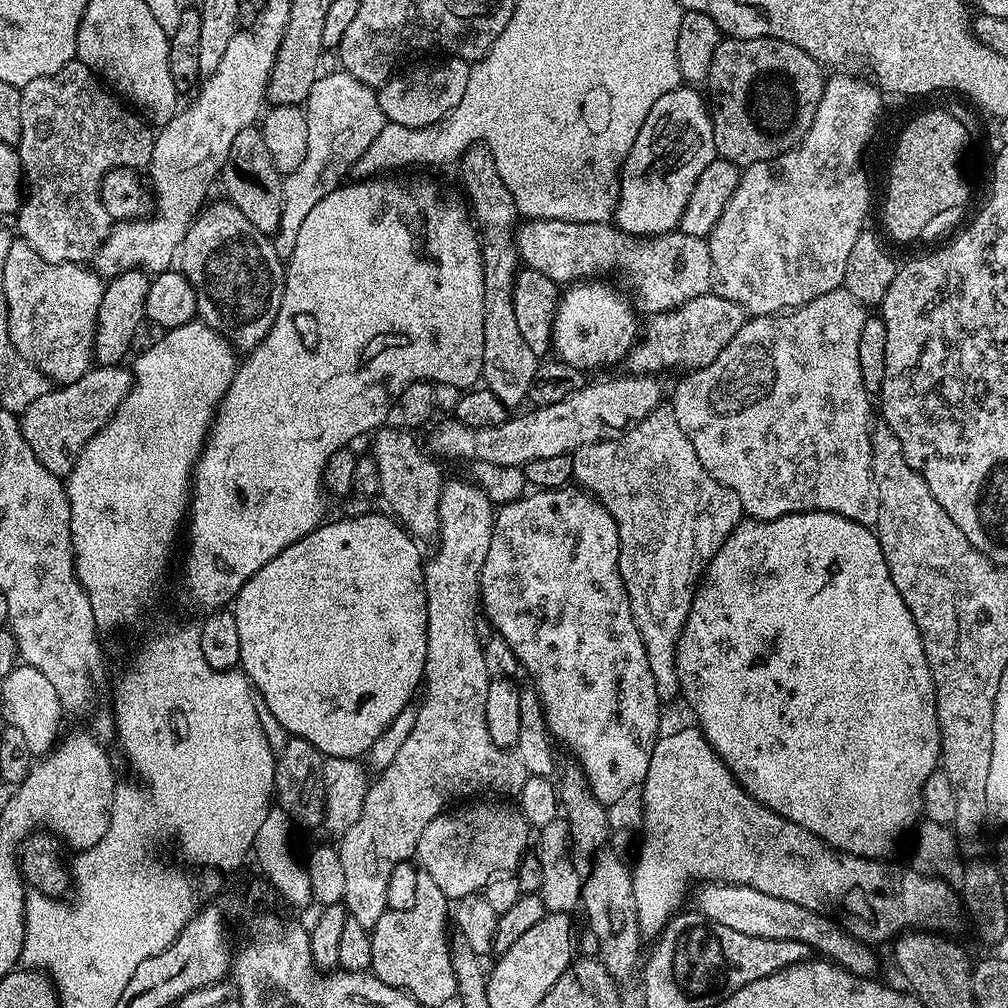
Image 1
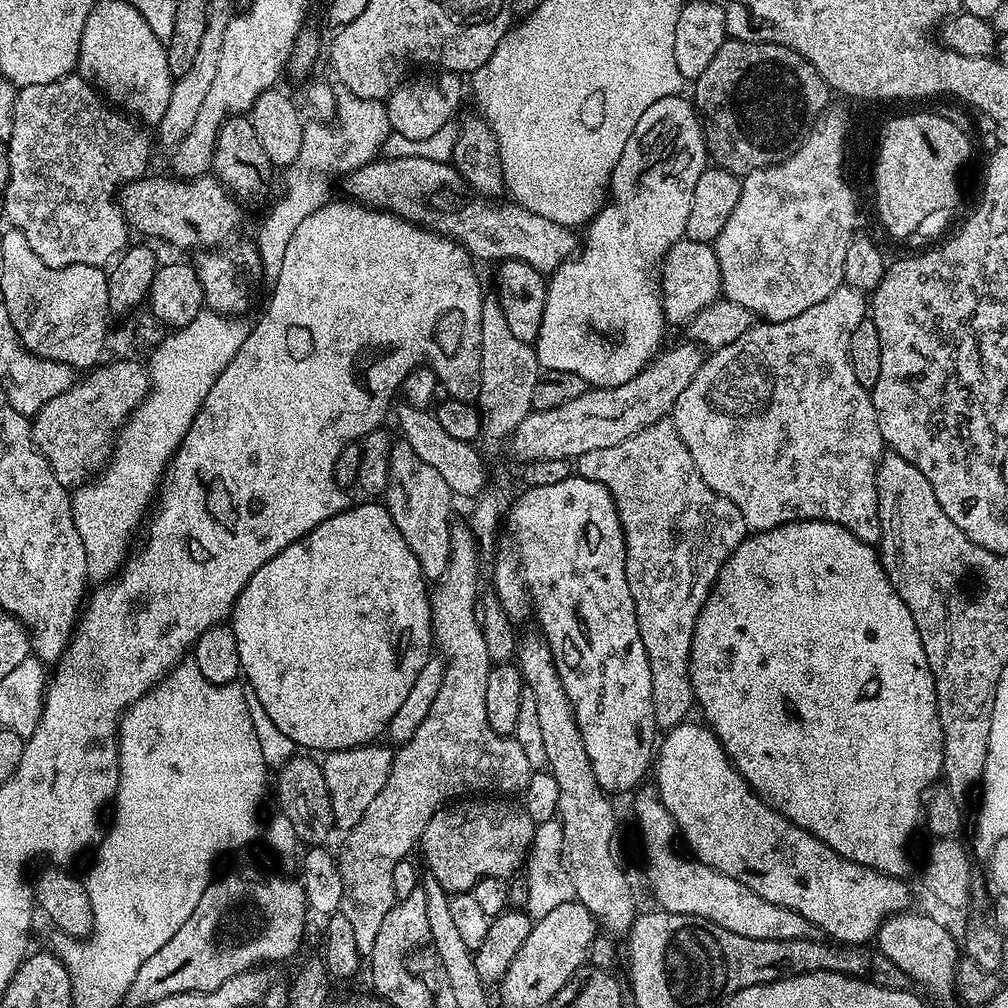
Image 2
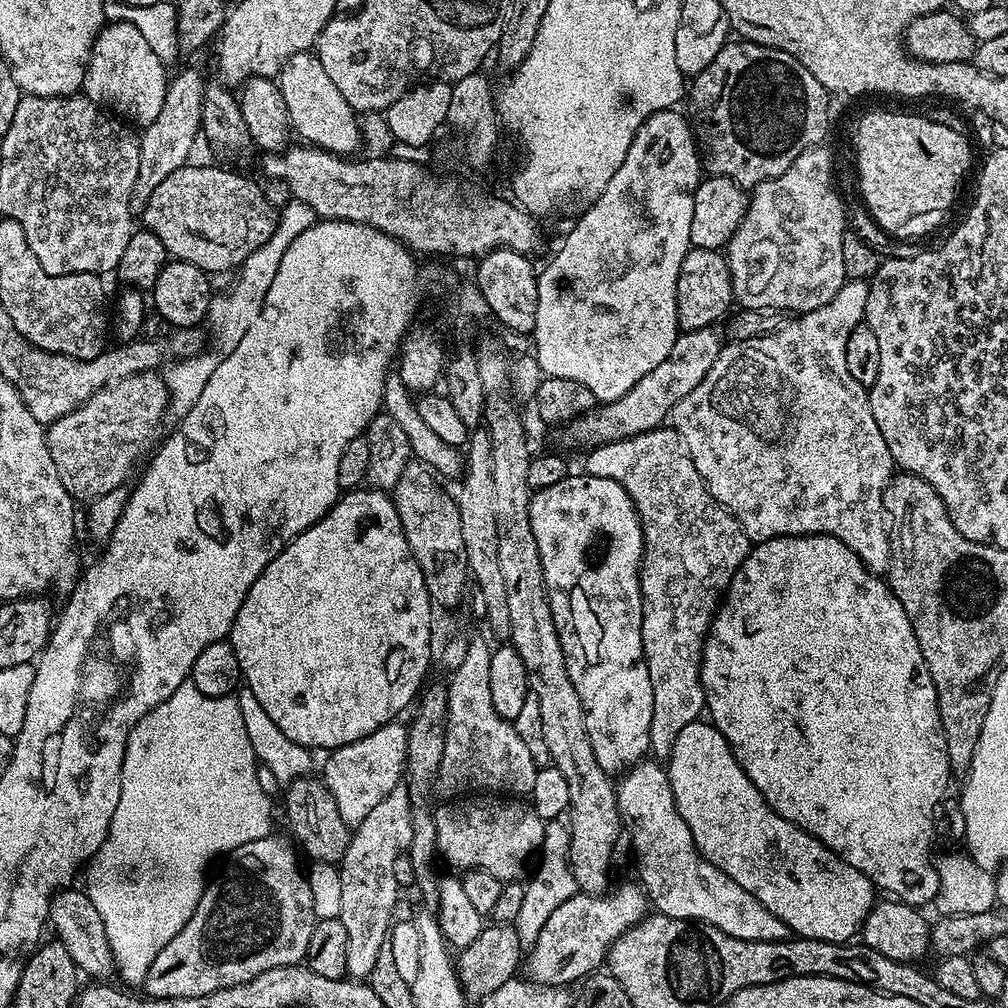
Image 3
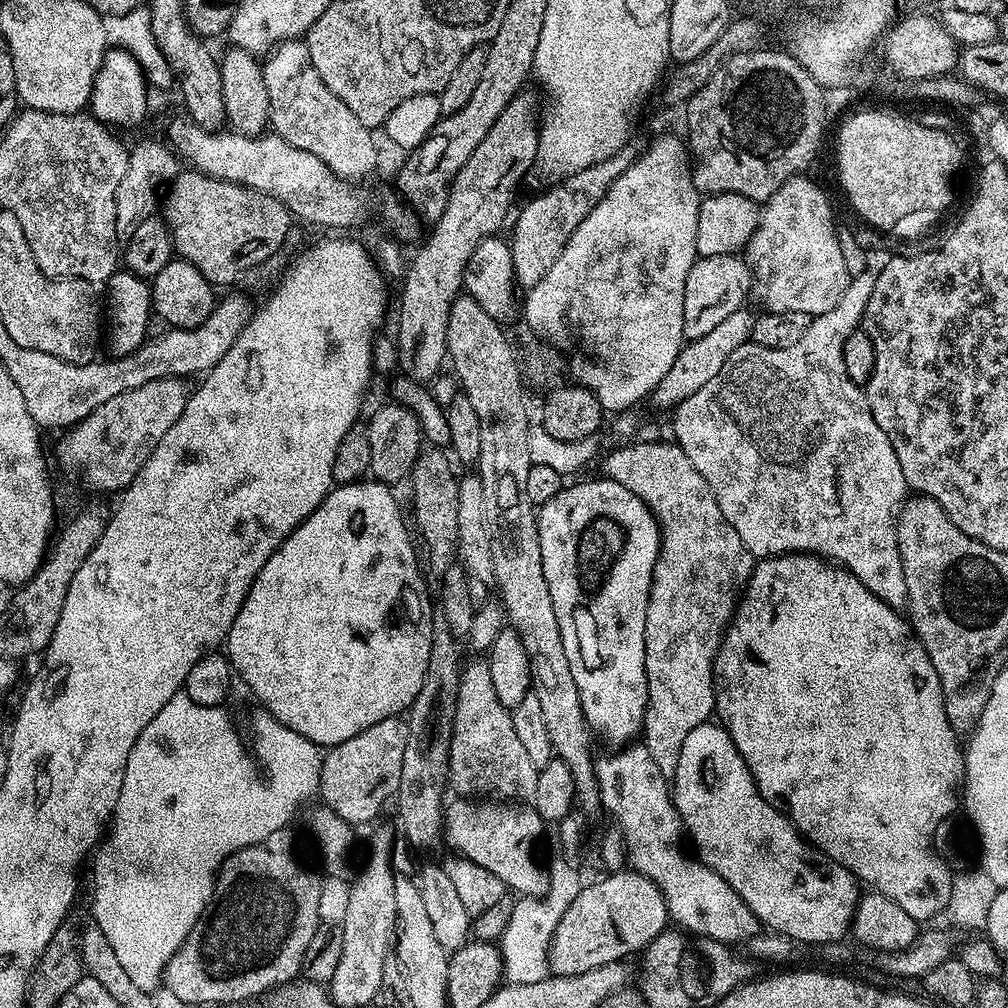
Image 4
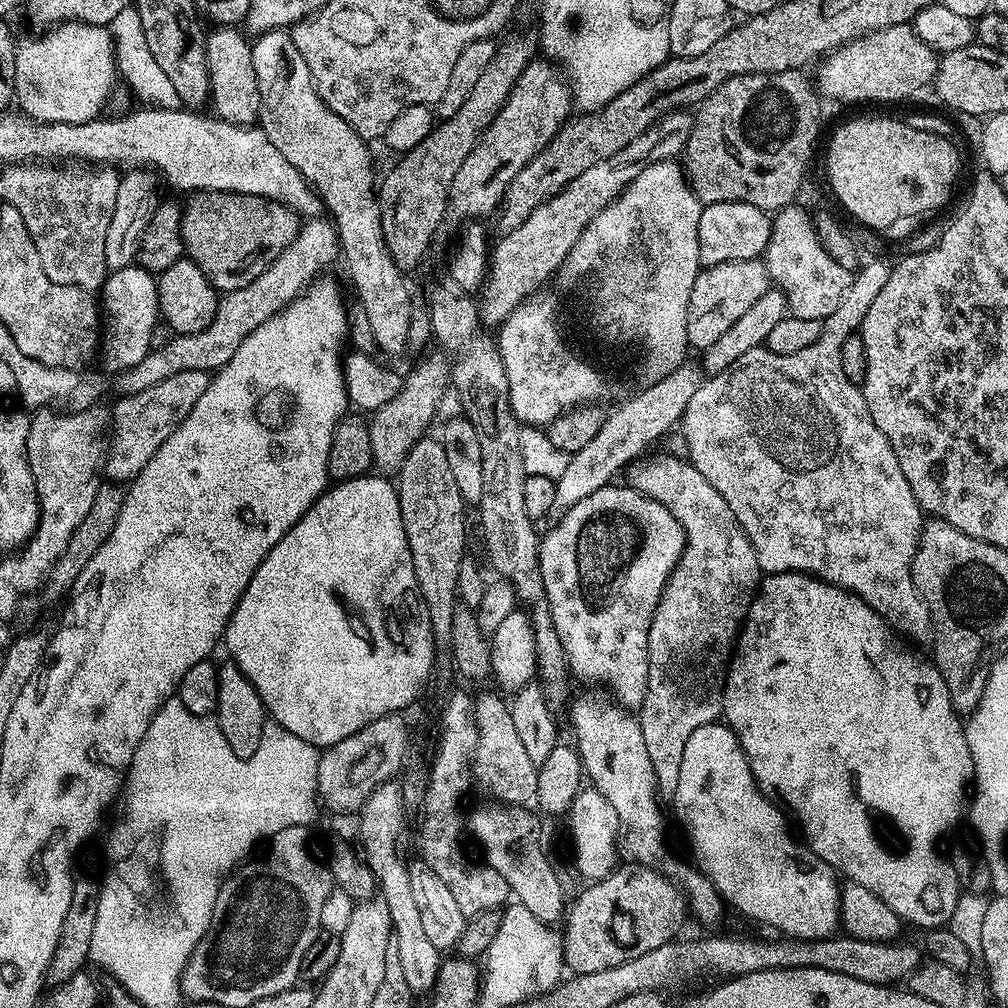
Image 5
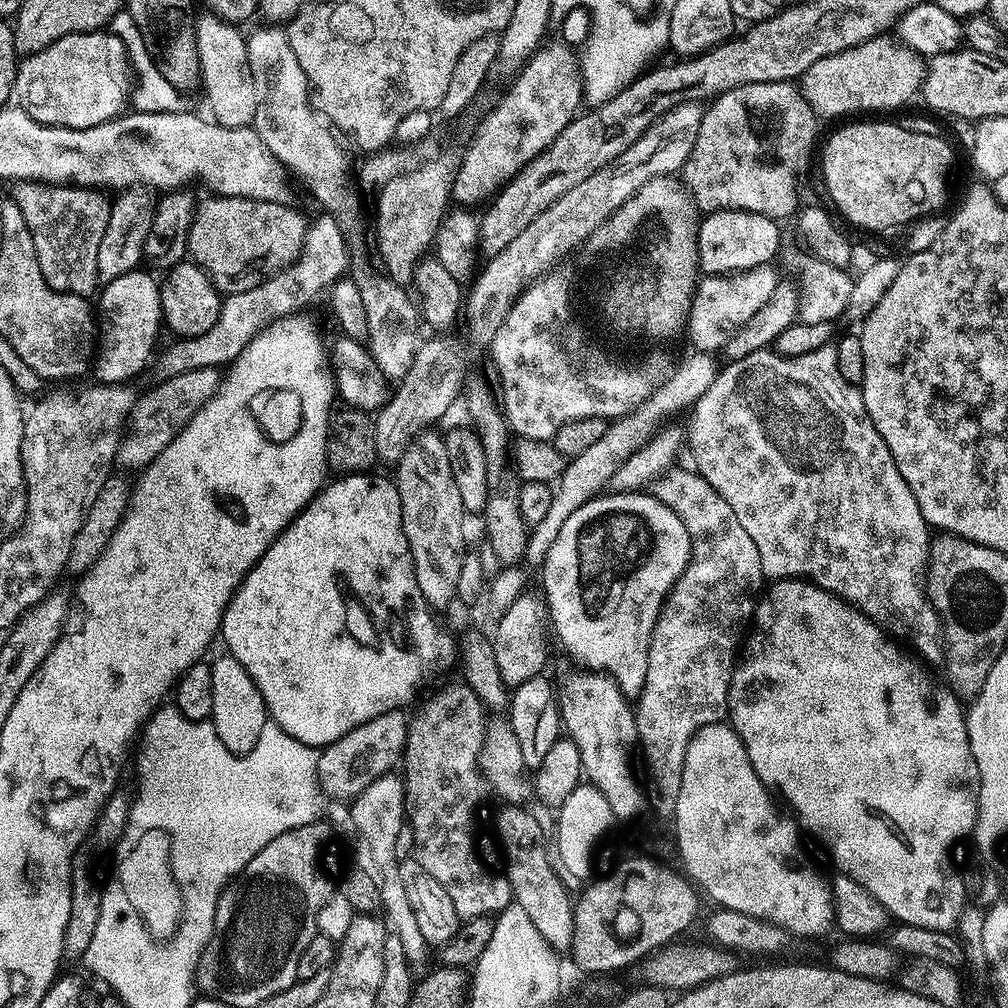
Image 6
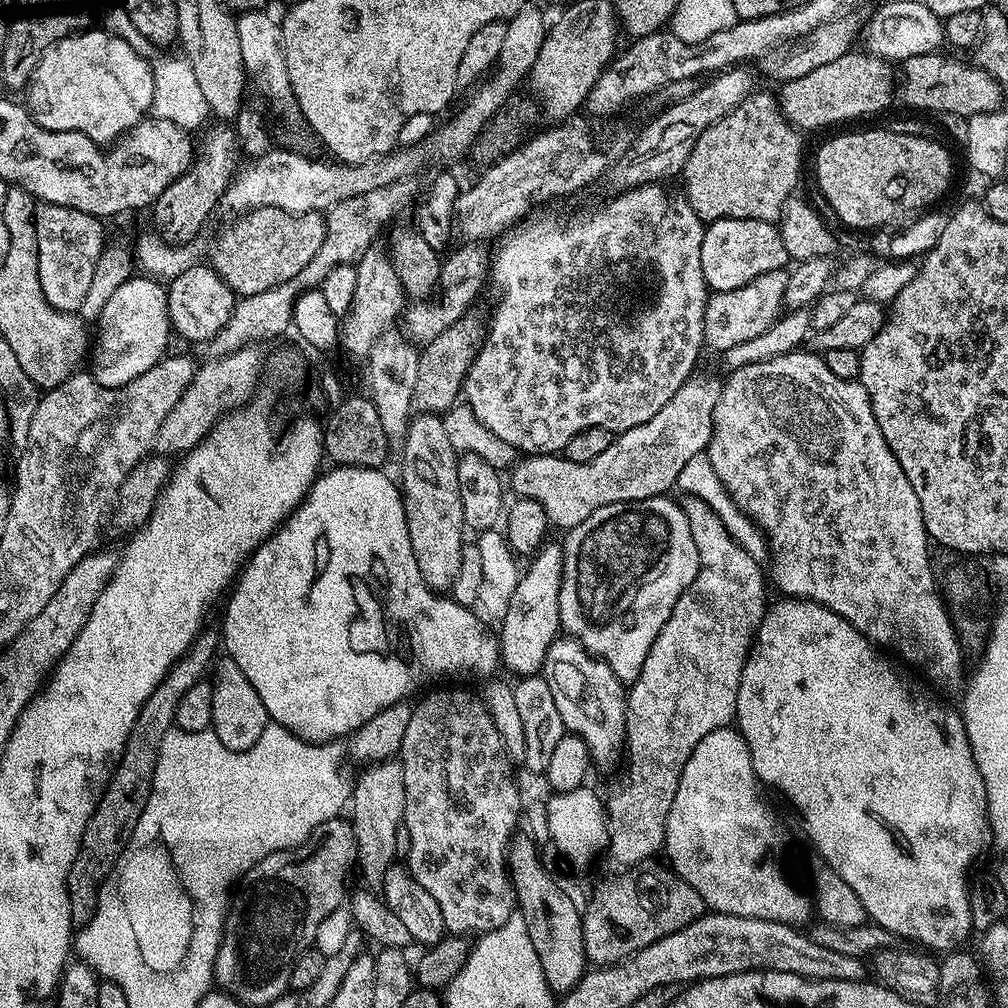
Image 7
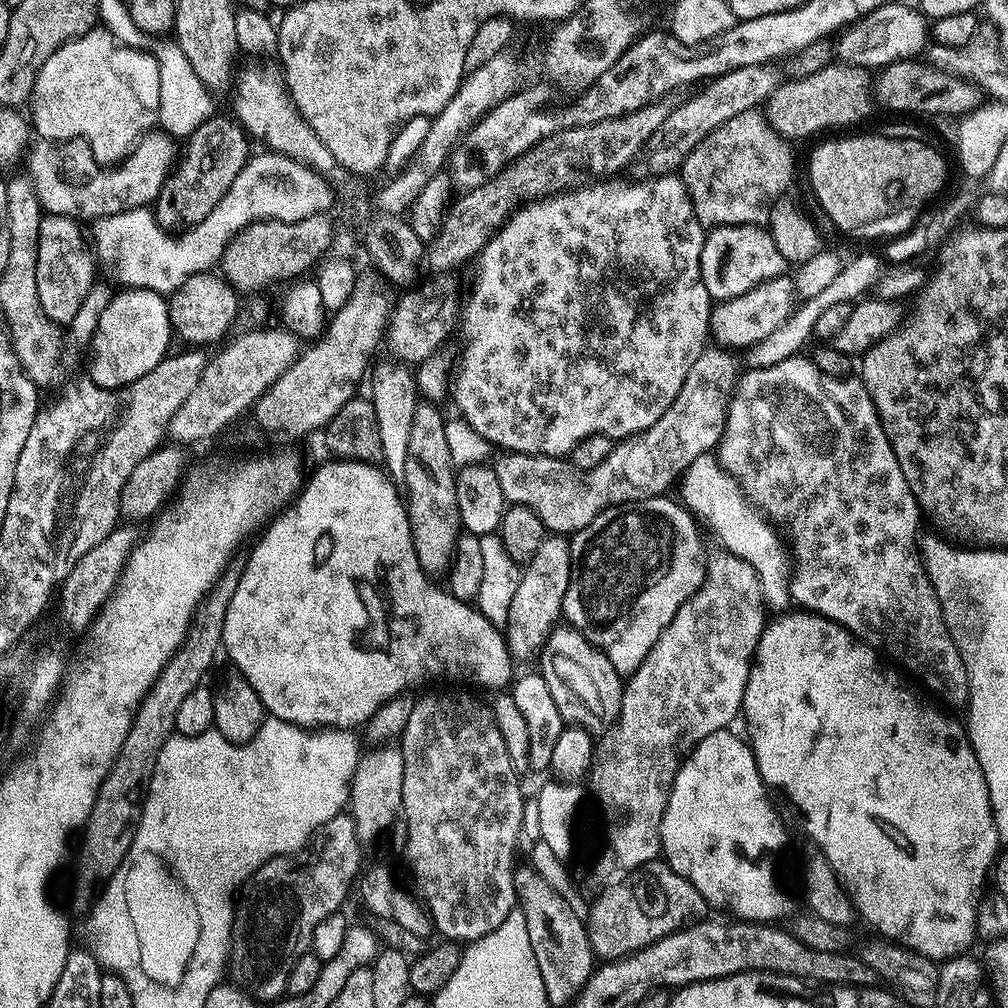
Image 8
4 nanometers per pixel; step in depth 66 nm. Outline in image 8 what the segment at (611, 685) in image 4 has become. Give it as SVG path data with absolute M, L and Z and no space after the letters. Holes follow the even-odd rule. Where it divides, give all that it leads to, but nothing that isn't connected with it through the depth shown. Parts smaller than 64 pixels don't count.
M667 495L655 496L636 504L608 508L598 514L590 526L575 532L570 540L572 573L564 599L563 619L604 651L614 670L624 678L631 676L644 661L654 642L658 642L662 630L670 626L674 614L678 614L681 606L700 589L708 573L709 557L704 556L696 517L683 503L668 499Z

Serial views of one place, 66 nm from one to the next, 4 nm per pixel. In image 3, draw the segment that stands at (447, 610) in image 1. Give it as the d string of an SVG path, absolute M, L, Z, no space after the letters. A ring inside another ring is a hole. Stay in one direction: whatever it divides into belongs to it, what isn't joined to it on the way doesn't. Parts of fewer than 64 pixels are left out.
M469 639L462 666L451 673L452 681L447 681L448 729L442 776L445 776L445 786L453 788L456 794L508 794L511 788L516 788L515 795L524 798L534 786L537 767L534 758L530 758L530 750L526 750L522 738L518 738L515 723L504 720L498 710L494 710L490 698L491 657L490 644ZM407 787L390 790L362 822L355 825L346 854L339 862L342 878L342 906L338 919L346 926L346 966L348 976L359 982L371 977L378 954L389 943L388 927L396 908L396 895L402 892L394 878L394 862L407 853L411 845L414 801Z

